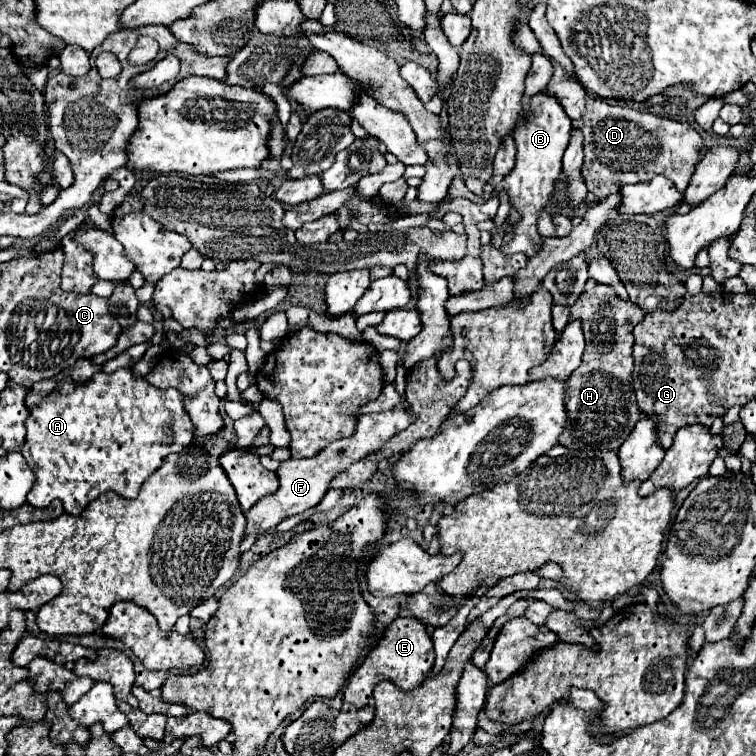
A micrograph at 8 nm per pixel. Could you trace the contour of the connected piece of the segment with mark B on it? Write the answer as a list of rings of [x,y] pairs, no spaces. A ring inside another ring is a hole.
[[[538,93],[538,95],[530,97],[528,109],[532,111],[530,117],[522,119],[512,135],[516,141],[516,147],[518,147],[516,167],[498,185],[500,189],[504,189],[508,193],[508,201],[520,213],[520,221],[512,223],[512,225],[504,223],[504,225],[496,227],[492,231],[490,243],[496,249],[502,249],[504,253],[524,253],[526,257],[532,257],[540,251],[540,247],[544,243],[544,237],[538,233],[538,217],[548,207],[550,197],[554,193],[554,185],[560,179],[562,155],[568,147],[568,135],[570,135],[572,127],[570,127],[568,115],[564,113],[564,109],[560,109],[560,103],[546,93]],[[506,229],[512,229],[512,239],[508,243],[504,243]]]

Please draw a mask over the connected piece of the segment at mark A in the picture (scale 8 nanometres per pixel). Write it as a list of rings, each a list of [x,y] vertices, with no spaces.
[[[130,369],[112,375],[98,371],[80,385],[66,379],[26,419],[28,433],[20,453],[36,475],[28,503],[44,509],[52,499],[60,499],[64,511],[78,517],[90,501],[108,491],[136,499],[140,485],[162,461],[194,439],[194,425],[182,401],[178,389],[156,389],[146,379],[134,379]]]

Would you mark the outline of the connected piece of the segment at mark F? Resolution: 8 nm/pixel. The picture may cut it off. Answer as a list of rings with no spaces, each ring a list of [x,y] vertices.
[[[382,411],[382,413],[372,413],[372,415],[360,415],[358,419],[358,431],[352,437],[346,439],[338,439],[334,443],[330,443],[328,447],[324,447],[320,453],[316,453],[310,459],[288,459],[282,461],[276,475],[280,481],[280,487],[274,495],[268,495],[264,499],[260,499],[250,511],[246,511],[246,535],[250,533],[254,535],[262,535],[268,529],[276,527],[280,521],[284,521],[286,517],[304,513],[306,509],[312,509],[320,503],[320,499],[324,497],[324,493],[328,491],[330,481],[346,471],[352,463],[380,451],[380,447],[392,437],[396,435],[396,431],[402,431],[404,427],[408,427],[414,421],[414,415],[410,411]]]

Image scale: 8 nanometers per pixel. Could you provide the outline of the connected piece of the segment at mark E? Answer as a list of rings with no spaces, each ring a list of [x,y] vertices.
[[[398,617],[386,627],[384,635],[376,643],[376,647],[366,655],[362,665],[350,675],[344,689],[344,703],[352,705],[354,709],[366,707],[372,699],[372,689],[380,681],[390,681],[402,691],[412,691],[428,677],[432,665],[434,665],[434,647],[426,627],[414,617]]]

